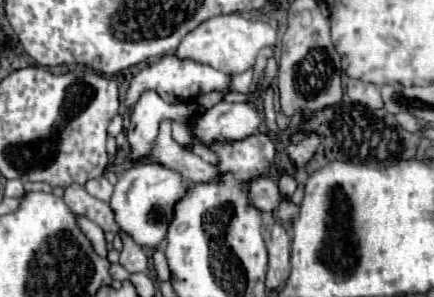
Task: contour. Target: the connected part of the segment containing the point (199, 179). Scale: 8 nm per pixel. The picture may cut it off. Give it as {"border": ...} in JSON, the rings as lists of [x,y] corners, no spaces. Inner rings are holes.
{"border":[[[165,121],[161,125],[161,133],[157,137],[157,145],[153,147],[153,153],[145,157],[145,161],[161,161],[161,165],[169,165],[171,169],[177,169],[185,179],[193,183],[213,183],[221,179],[219,171],[219,157],[211,149],[203,149],[203,157],[187,151],[185,147],[177,145],[171,137],[171,121]]]}

